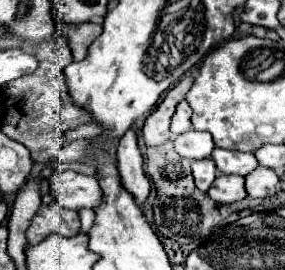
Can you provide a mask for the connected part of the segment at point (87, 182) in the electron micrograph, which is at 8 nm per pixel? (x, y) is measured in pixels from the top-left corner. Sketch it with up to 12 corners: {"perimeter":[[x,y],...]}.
{"perimeter":[[54,171],[50,194],[66,209],[96,209],[94,177]]}

